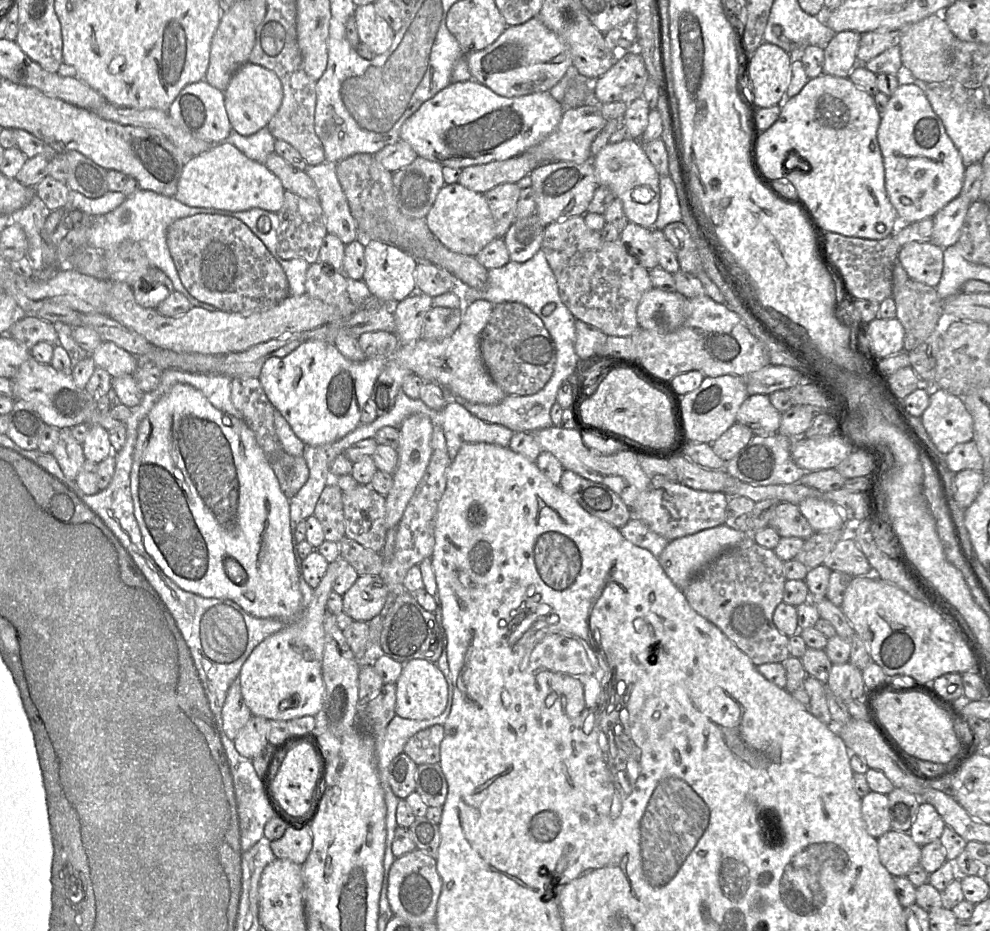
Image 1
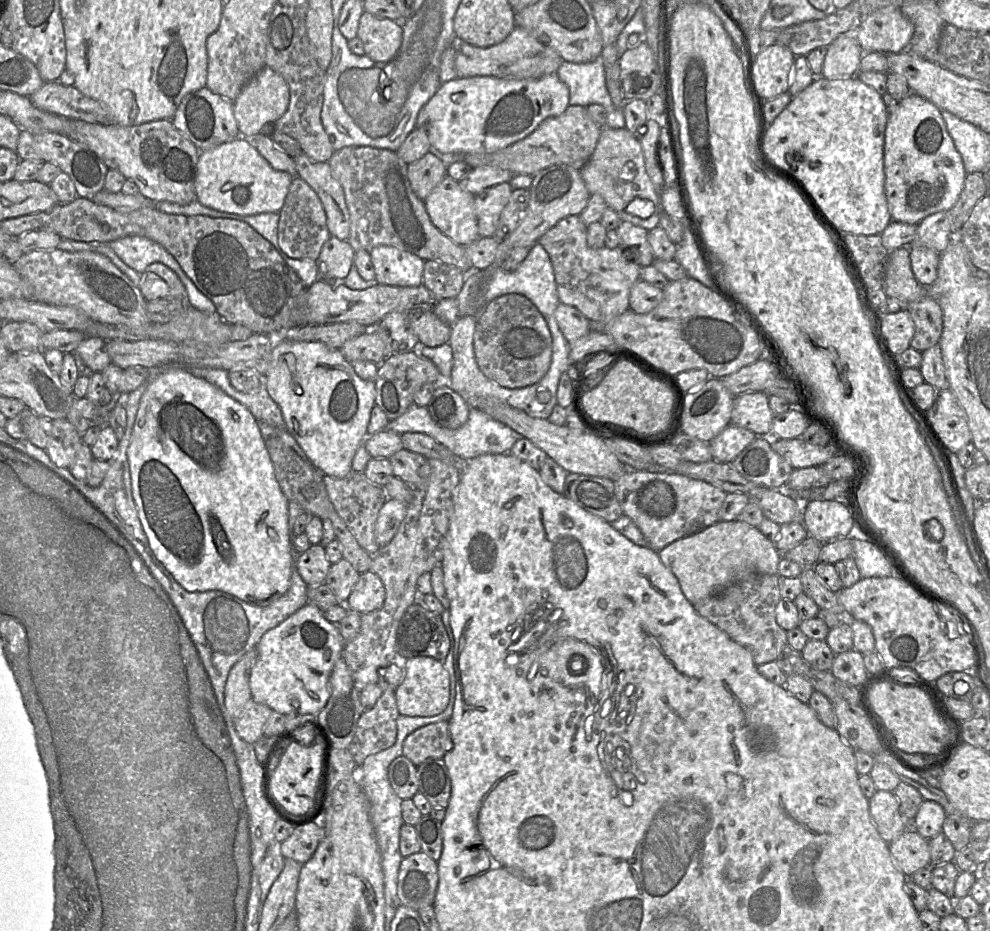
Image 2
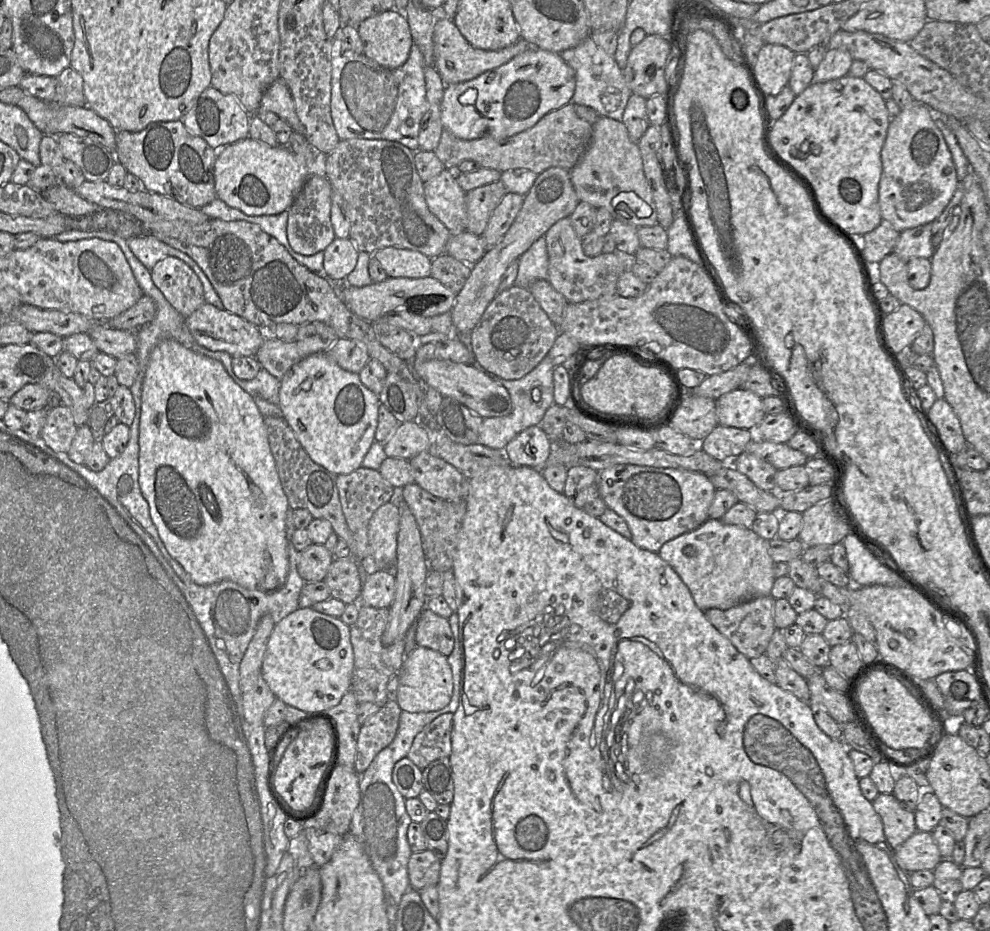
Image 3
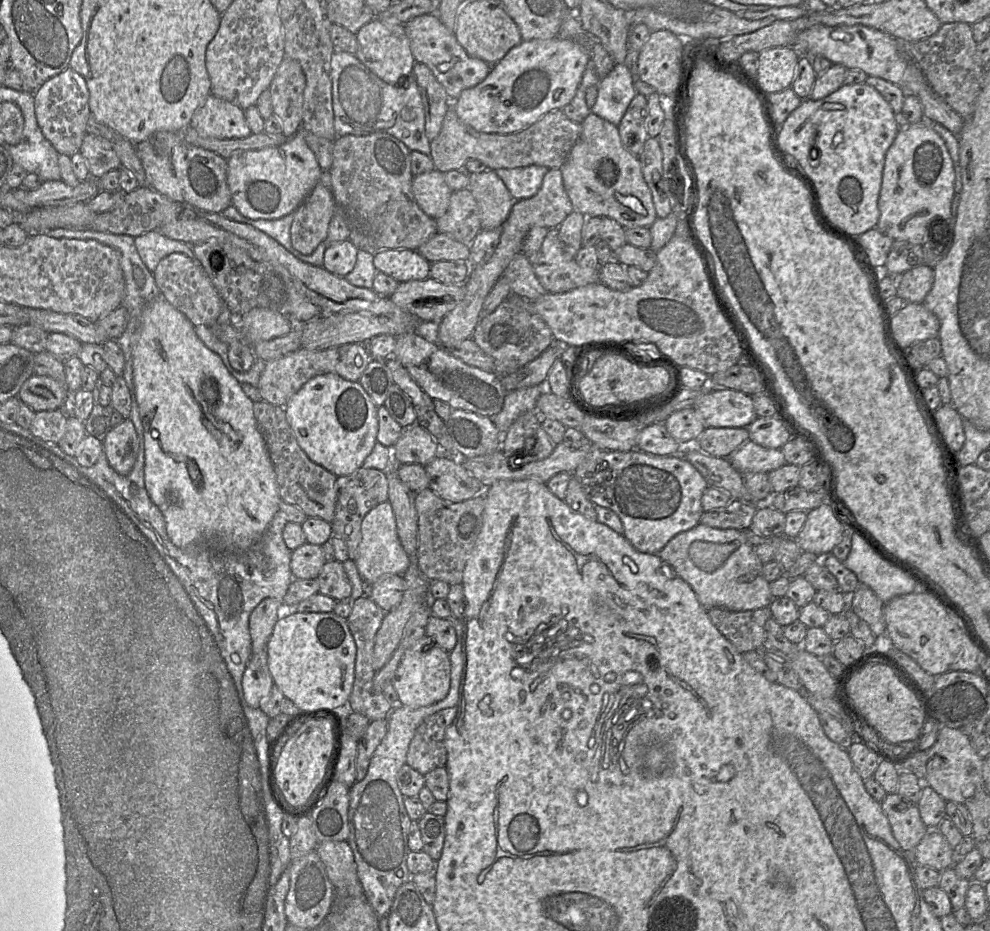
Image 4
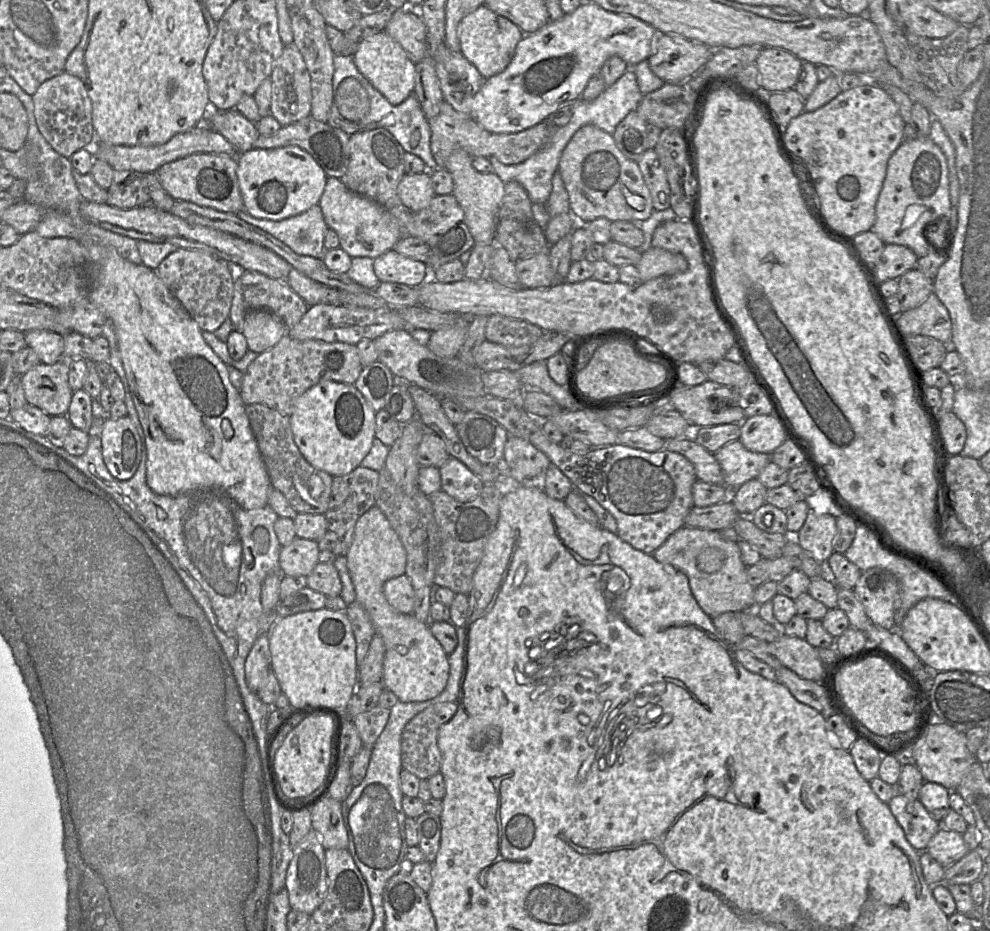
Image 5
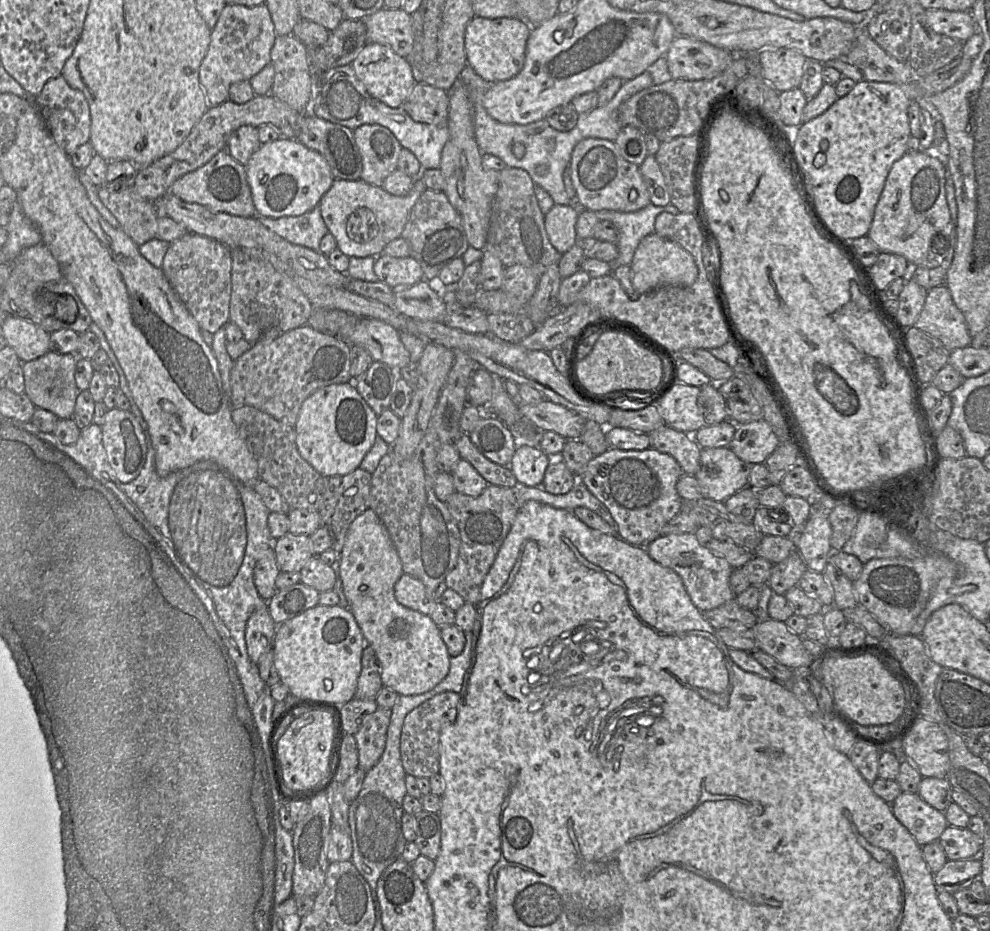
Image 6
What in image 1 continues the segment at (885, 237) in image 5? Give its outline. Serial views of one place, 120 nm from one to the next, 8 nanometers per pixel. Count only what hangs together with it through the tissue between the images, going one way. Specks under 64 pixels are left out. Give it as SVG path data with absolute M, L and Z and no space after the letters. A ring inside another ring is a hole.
M899 85L889 97L881 115L877 139L883 158L887 196L897 212L899 223L910 224L925 218L932 218L960 194L966 169L961 155L947 135L941 119L932 109L924 91L917 85Z

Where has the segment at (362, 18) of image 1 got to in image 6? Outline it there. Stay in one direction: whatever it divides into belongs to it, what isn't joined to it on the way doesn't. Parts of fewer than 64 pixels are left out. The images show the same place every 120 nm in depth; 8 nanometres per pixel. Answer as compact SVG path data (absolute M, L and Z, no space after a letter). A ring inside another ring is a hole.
M368 42L351 65L368 93L391 108L401 107L417 83L409 61L386 45Z

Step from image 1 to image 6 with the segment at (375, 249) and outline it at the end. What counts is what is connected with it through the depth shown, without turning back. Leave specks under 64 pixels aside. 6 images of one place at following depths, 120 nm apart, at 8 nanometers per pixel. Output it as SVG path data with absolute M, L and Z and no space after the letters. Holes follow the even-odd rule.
M380 254L375 257L374 273L378 281L393 288L398 285L414 285L424 279L421 265L413 257L391 257Z

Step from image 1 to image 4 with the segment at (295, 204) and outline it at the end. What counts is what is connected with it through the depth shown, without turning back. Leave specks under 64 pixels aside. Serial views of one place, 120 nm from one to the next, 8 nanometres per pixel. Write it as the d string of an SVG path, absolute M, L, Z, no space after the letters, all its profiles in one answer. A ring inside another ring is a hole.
M319 182L294 211L294 219L290 228L293 247L304 255L312 254L321 242L327 240L329 224L336 211L337 203L331 189Z

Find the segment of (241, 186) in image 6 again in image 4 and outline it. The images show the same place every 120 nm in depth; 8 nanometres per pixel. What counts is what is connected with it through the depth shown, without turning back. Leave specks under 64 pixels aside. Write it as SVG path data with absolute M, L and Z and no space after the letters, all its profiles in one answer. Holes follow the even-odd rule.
M158 131L147 139L135 144L135 150L140 159L146 185L174 202L207 212L222 213L231 205L231 194L227 185L227 160L215 152L188 144L183 139L181 131Z

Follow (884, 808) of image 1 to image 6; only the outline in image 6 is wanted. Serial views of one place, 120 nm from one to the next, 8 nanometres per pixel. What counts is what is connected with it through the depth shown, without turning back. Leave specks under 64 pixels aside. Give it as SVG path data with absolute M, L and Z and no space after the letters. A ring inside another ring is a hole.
M901 792L891 803L891 809L921 847L938 841L949 825L944 812L930 806L918 793Z

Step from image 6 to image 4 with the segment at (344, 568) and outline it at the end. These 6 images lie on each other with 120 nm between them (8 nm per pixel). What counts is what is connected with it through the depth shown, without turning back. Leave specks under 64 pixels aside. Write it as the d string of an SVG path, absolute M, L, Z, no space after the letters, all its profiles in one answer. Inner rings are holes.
M388 501L378 504L364 517L361 524L361 542L356 552L355 564L360 577L368 586L385 575L403 575L409 566L409 558L397 534L396 519ZM424 635L407 649L394 674L392 684L401 705L419 708L432 705L444 699L450 689L451 663L449 653Z

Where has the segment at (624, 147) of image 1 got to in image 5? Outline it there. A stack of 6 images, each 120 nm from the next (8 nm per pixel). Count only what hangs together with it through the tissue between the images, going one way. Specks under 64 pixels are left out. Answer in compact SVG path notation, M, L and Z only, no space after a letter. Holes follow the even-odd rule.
M584 125L576 131L561 155L558 171L569 195L570 213L579 223L601 217L611 222L643 221L654 210L637 162L623 155L613 135L595 125Z

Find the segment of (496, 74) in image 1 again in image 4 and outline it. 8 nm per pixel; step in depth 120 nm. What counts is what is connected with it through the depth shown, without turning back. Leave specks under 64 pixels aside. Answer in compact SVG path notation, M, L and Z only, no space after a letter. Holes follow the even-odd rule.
M437 14L417 16L404 26L415 61L428 66L438 82L445 88L451 102L455 101L463 90L482 82L491 72L493 65L470 56Z

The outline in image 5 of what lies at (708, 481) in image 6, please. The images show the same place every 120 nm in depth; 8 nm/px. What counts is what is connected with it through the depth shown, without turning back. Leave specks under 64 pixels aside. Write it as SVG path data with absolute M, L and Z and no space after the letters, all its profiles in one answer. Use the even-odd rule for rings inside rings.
M739 440L726 444L713 454L722 469L723 485L729 491L757 478L771 462L769 454L749 451Z

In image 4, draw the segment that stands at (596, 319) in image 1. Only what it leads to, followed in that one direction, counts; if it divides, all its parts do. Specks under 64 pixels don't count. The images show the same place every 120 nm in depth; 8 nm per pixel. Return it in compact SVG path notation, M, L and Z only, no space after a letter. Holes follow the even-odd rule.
M558 228L548 230L541 248L528 257L540 284L549 293L564 293L599 281L599 269L582 268L566 254Z

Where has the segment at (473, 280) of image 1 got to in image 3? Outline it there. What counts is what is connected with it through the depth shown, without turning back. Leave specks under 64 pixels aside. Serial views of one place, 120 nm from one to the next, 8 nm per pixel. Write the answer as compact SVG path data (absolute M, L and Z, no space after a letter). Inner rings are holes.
M383 139L339 140L336 147L325 156L326 178L333 191L344 199L350 221L349 239L359 252L374 254L377 250L394 247L420 252L430 259L445 253L451 236L444 224L428 208L424 183L419 177L414 151L401 143Z

